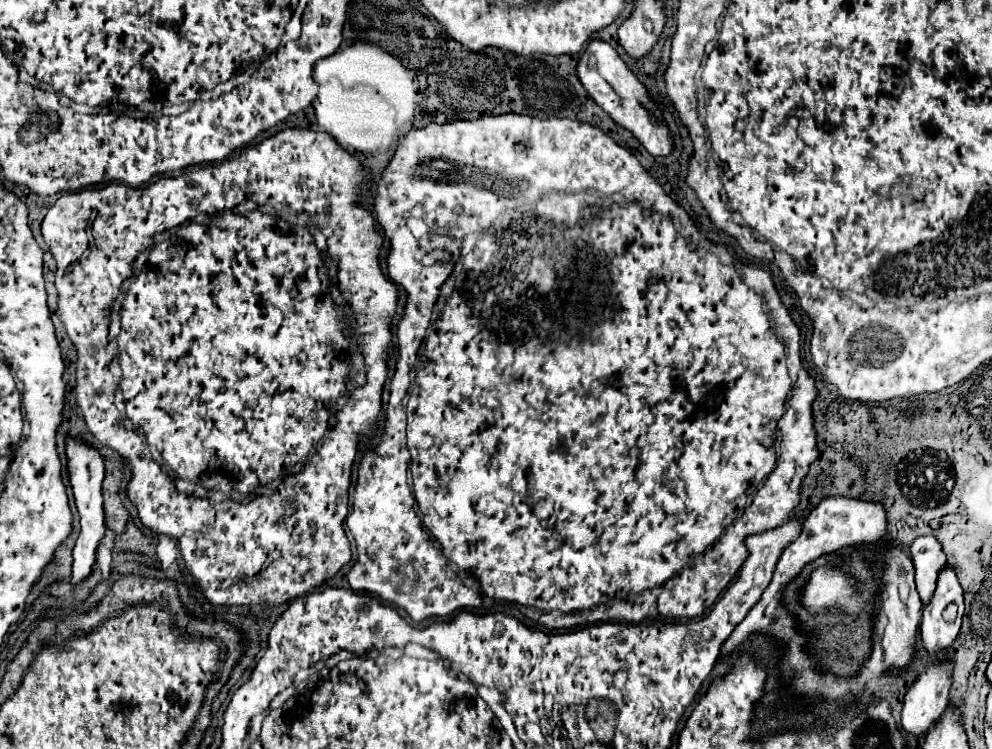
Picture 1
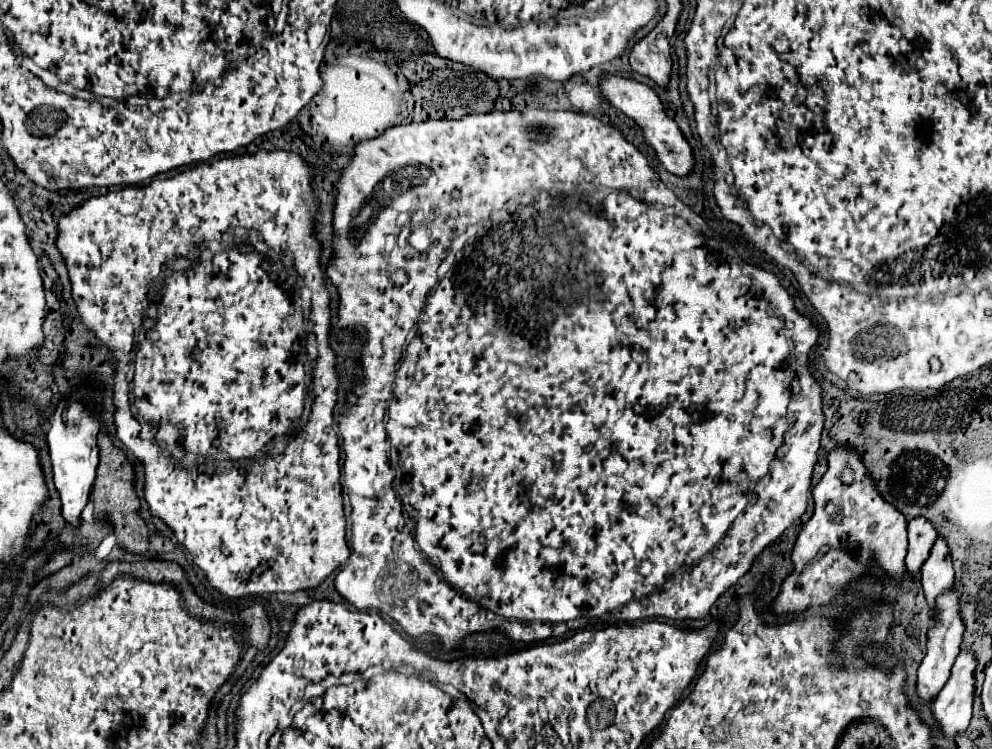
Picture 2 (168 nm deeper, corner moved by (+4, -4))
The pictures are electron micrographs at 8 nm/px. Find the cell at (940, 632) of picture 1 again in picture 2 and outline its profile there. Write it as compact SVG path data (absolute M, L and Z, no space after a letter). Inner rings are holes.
M938 535L938 539L932 545L932 553L928 555L928 561L924 561L920 569L922 587L926 593L926 599L930 605L934 605L936 597L944 591L948 591L954 583L954 569L952 569L952 557L950 549L944 541L944 537Z

